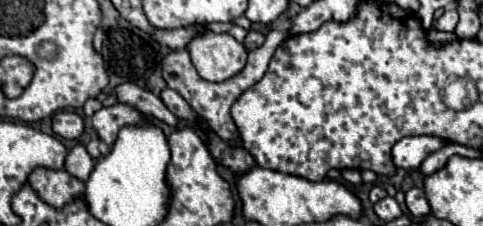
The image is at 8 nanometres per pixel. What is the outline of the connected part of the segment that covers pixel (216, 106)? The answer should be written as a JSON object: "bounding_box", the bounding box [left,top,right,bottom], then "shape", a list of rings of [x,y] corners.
{"bounding_box":[162,29,290,141],"shape":[[[274,29],[274,31],[270,31],[270,33],[266,35],[262,47],[248,52],[248,62],[244,69],[238,73],[238,75],[221,83],[204,81],[204,79],[198,75],[198,71],[194,69],[194,65],[192,65],[188,53],[186,53],[186,49],[172,51],[172,53],[164,55],[164,59],[162,59],[162,77],[164,77],[164,81],[166,81],[166,85],[168,85],[170,89],[178,91],[178,93],[184,97],[184,101],[186,101],[200,117],[204,117],[204,119],[208,121],[210,129],[212,129],[220,139],[224,139],[224,141],[234,141],[234,139],[238,139],[238,129],[236,129],[236,125],[234,125],[234,121],[232,121],[232,117],[230,117],[230,107],[232,107],[232,103],[234,103],[248,87],[252,87],[256,81],[262,79],[262,75],[266,73],[268,63],[270,63],[272,55],[274,55],[276,47],[284,42],[284,39],[288,39],[288,37],[290,37],[290,31],[288,31],[288,29]]]}

